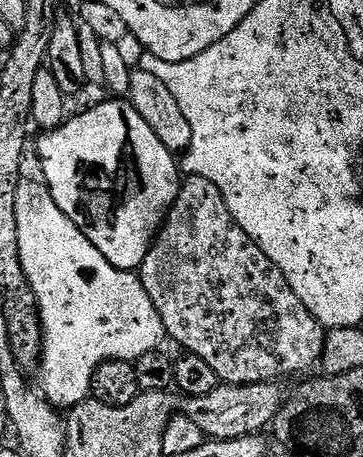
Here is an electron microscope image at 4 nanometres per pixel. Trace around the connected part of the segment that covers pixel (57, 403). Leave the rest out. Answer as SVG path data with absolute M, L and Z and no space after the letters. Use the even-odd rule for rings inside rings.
M21 179L18 186L16 209L18 210L18 254L22 258L22 270L26 274L26 278L36 295L36 301L40 307L40 321L42 322L42 330L44 331L42 359L38 364L38 367L40 367L40 384L38 384L38 388L43 397L55 409L71 410L76 405L83 404L85 400L89 399L92 375L96 372L96 368L100 364L106 363L108 360L135 362L142 355L159 349L163 345L163 340L166 340L166 333L162 318L158 314L158 310L154 310L154 302L150 302L150 294L146 294L139 275L136 272L123 272L115 268L110 262L106 262L106 258L102 258L102 250L98 250L98 246L94 246L94 242L90 242L90 238L86 238L86 234L82 234L82 230L78 226L74 226L74 222L70 222L70 218L66 218L66 214L62 214L62 210L58 210L58 202L54 202L47 184L41 182L39 179L36 180Z

